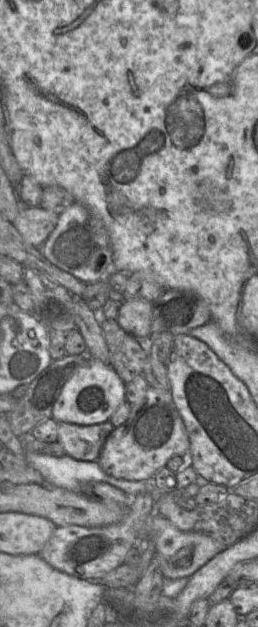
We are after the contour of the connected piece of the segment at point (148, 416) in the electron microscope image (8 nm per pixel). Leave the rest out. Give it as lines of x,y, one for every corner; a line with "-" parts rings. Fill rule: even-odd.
149,387
141,402
131,404
127,421
108,436
97,463
105,473
117,479
142,481
152,478
173,456
183,457
189,448
189,437
171,391

